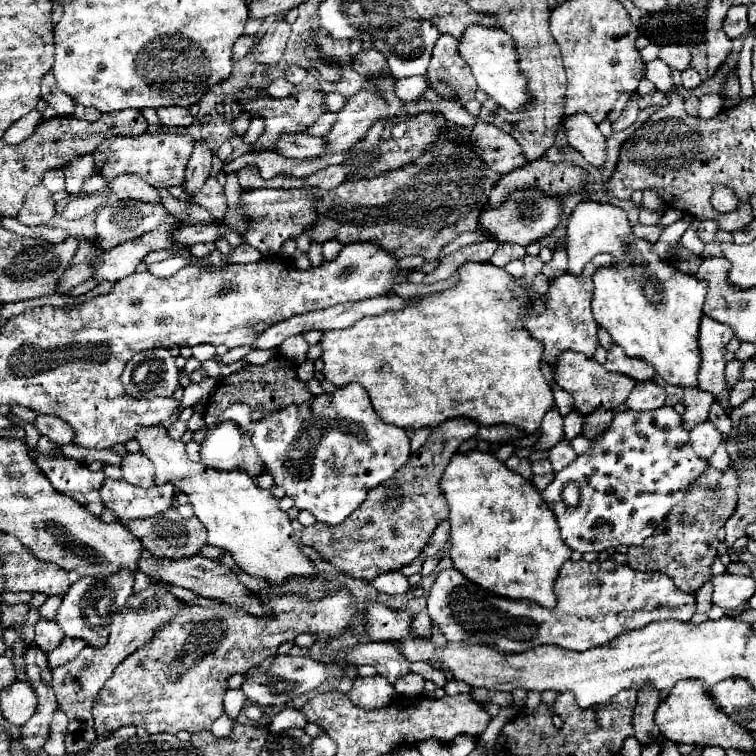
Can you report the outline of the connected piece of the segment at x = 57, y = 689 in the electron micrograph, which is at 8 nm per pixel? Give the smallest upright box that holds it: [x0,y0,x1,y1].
[54,588,180,754]

